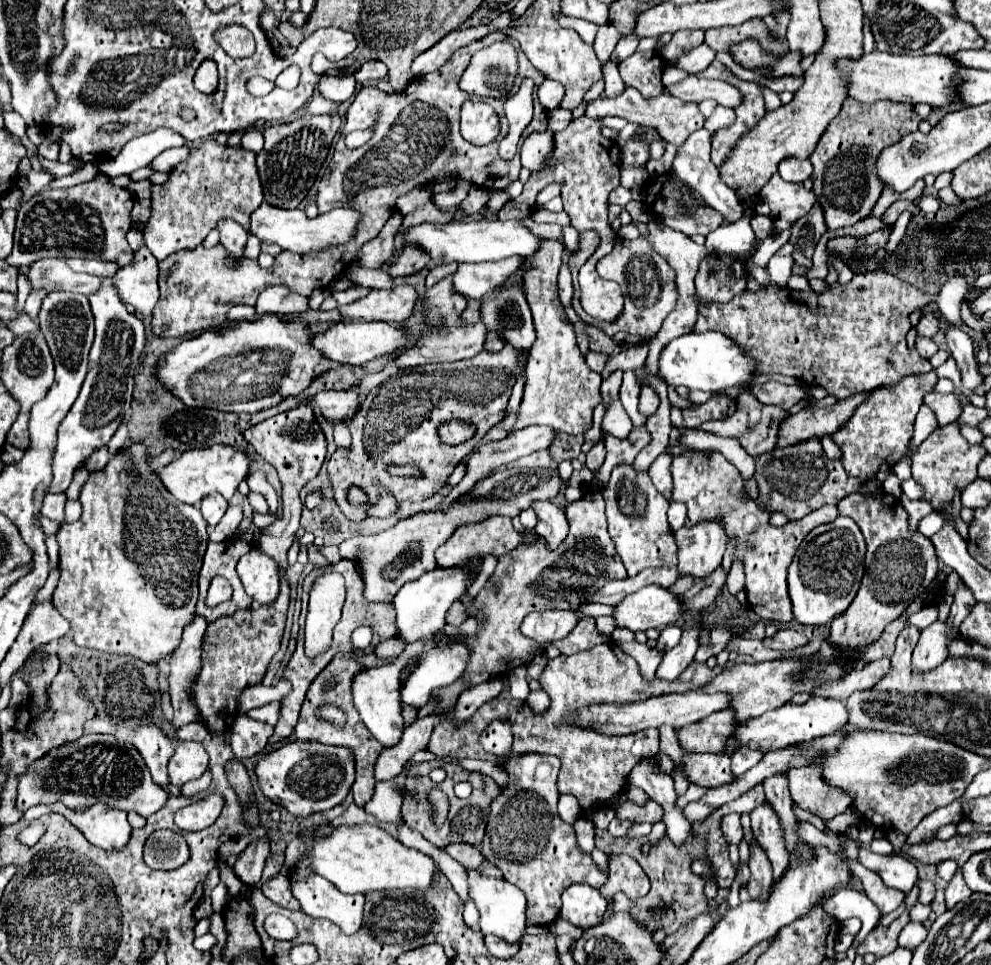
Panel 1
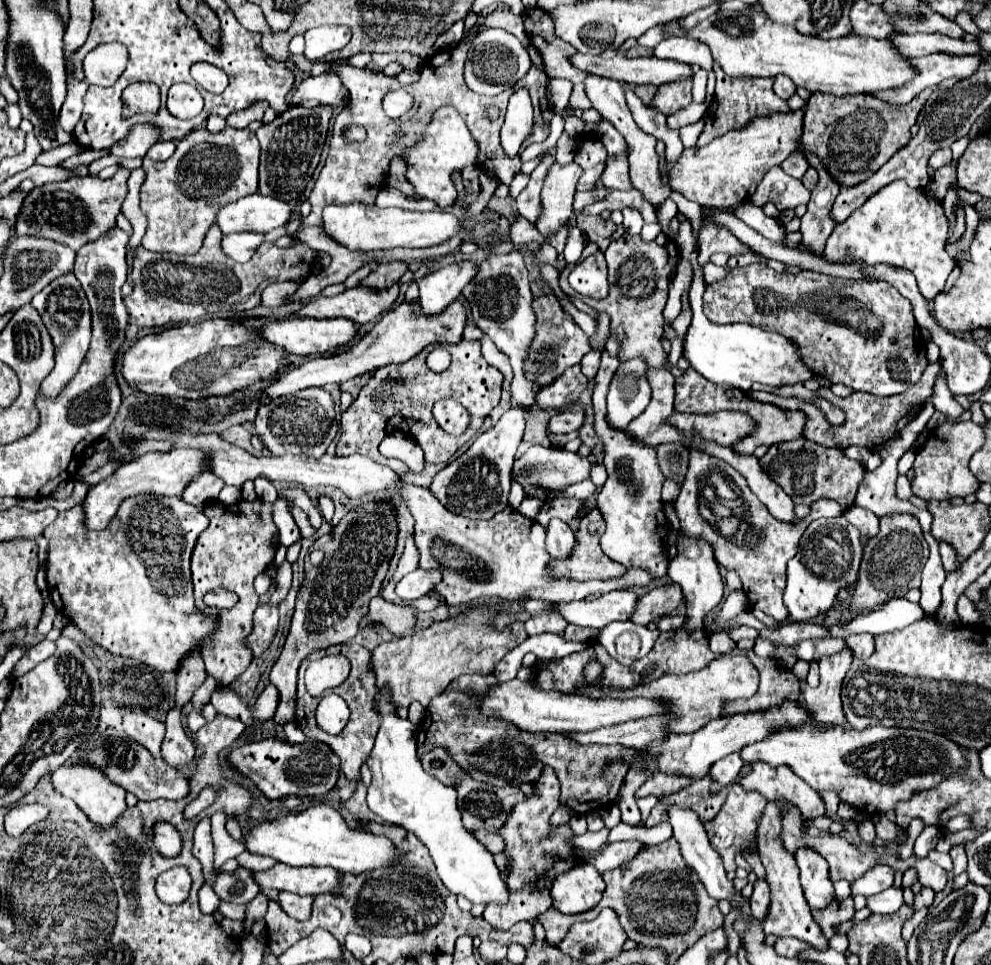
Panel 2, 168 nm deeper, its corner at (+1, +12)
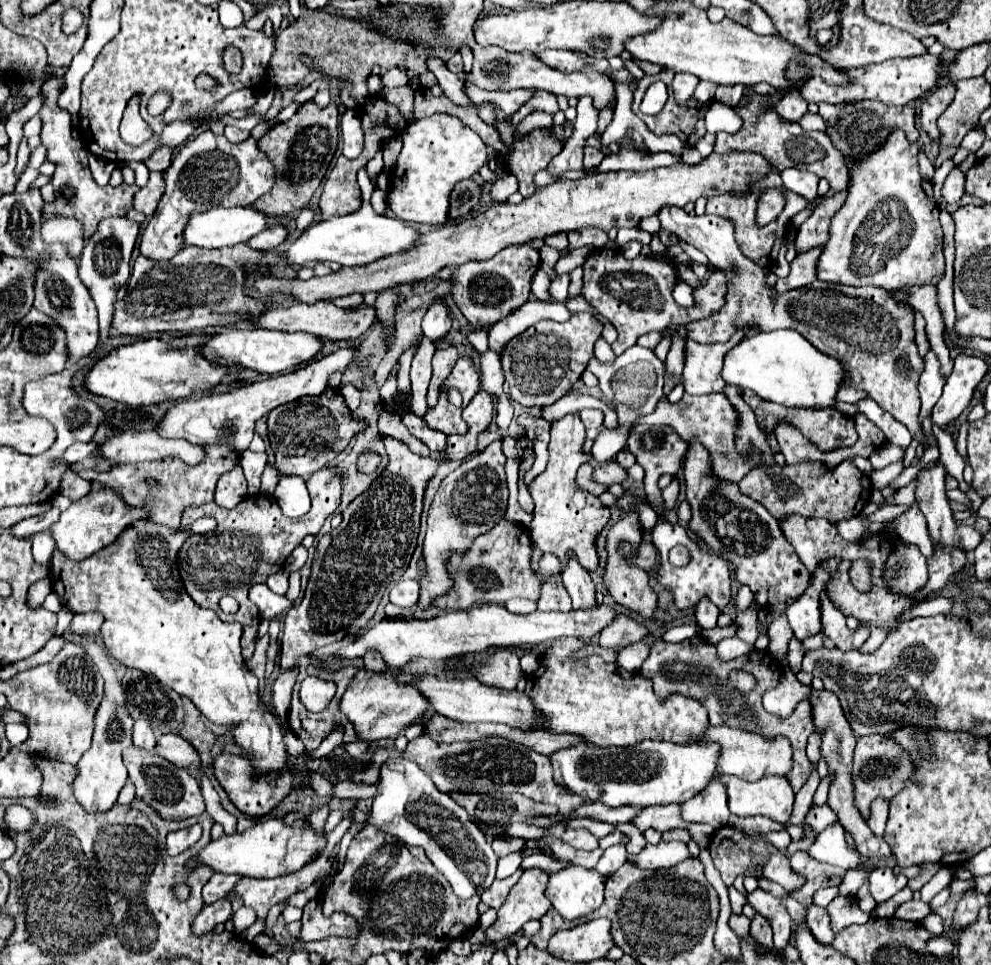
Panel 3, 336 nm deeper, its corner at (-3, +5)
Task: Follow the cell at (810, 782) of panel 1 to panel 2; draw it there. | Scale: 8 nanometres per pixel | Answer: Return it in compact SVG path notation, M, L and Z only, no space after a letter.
M767 762L753 764L751 774L741 780L745 790L761 792L769 802L777 802L781 798L797 804L803 812L805 820L825 814L825 800L821 794L811 788L803 778L797 778L789 766L771 766Z

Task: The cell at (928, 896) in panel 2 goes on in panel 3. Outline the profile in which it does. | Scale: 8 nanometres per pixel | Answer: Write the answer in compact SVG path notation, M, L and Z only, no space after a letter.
M941 865L941 869L937 871L937 875L935 875L929 883L925 883L925 885L921 887L921 901L929 903L929 901L933 899L933 895L937 895L943 887L947 887L947 885L951 883L951 879L953 879L951 869L949 869L947 865Z

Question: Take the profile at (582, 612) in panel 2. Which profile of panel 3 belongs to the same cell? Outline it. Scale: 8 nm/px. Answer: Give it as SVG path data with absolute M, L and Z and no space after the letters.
M483 603L465 611L449 611L433 619L383 619L381 623L367 629L361 637L357 637L351 645L337 651L335 657L339 661L355 661L355 659L363 659L365 653L375 651L381 655L381 659L389 669L399 669L421 657L441 661L441 659L451 659L455 655L481 653L489 647L517 647L517 645L531 647L531 645L555 641L559 637L591 639L597 633L601 633L601 629L609 625L609 621L613 621L615 615L617 615L615 609L607 605L599 605L597 609L585 609L585 611L583 609L569 611L569 613L533 611L527 615L513 615L501 605Z

